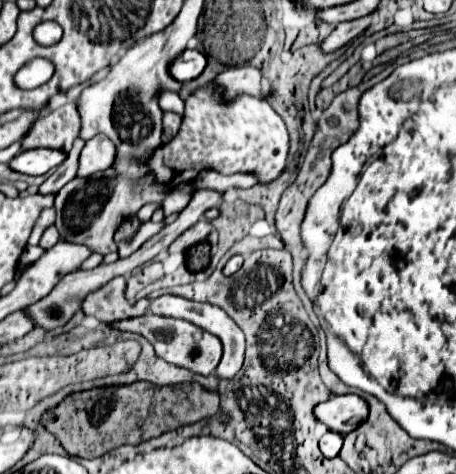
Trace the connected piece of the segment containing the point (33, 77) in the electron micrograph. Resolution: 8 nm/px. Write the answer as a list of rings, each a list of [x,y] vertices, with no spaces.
[[[34,58],[30,60],[28,64],[24,64],[16,76],[18,80],[18,86],[20,88],[36,88],[40,84],[44,84],[46,80],[50,80],[50,76],[54,74],[54,66],[48,62],[48,60],[42,60],[42,58]]]

